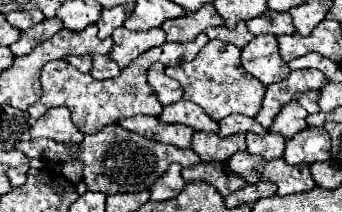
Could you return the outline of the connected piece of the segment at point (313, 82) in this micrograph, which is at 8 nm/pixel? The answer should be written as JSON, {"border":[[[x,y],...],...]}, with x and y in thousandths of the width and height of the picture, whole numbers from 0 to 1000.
{"border":[[[921,325],[851,335],[851,354],[839,373],[781,410],[781,439],[775,439],[775,467],[769,467],[769,505],[746,542],[746,561],[775,608],[787,608],[798,561],[804,561],[804,542],[822,524],[822,505],[833,486],[845,486],[851,467],[868,467],[886,429],[939,420],[944,392],[950,392],[950,354],[939,335],[921,335]]]}

